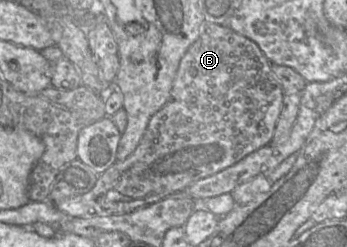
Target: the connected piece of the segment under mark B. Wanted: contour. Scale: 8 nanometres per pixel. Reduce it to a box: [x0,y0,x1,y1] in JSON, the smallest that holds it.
[53,22,284,218]

